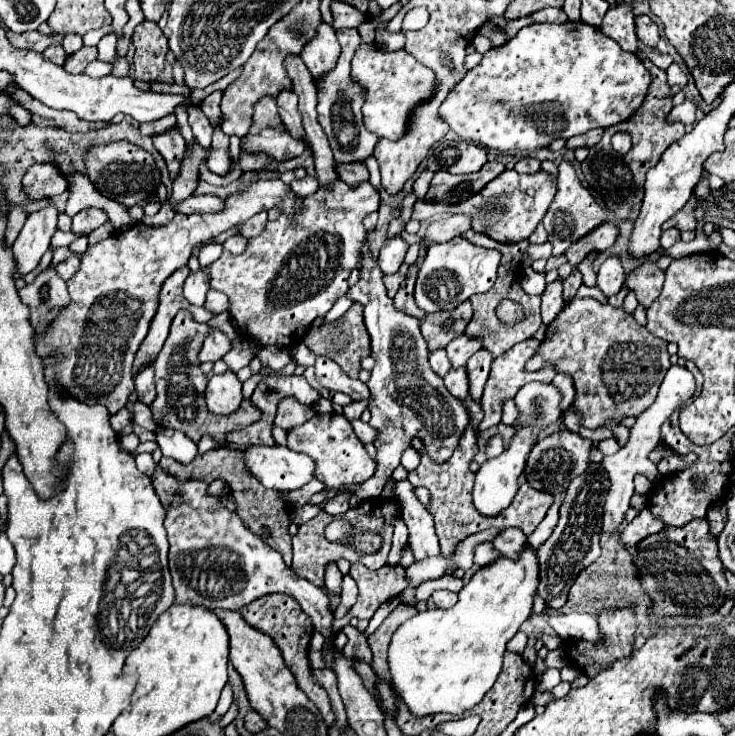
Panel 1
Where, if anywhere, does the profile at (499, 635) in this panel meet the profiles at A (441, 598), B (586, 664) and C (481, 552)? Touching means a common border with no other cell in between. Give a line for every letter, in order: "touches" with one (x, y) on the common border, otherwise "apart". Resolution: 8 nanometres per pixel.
A: touches (450, 606)
B: apart
C: touches (491, 563)

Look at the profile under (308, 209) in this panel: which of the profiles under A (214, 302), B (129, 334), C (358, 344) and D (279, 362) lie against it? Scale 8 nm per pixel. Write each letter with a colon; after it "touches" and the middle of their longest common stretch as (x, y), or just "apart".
A: touches (226, 297)
B: touches (297, 209)
C: touches (306, 333)
D: touches (275, 345)

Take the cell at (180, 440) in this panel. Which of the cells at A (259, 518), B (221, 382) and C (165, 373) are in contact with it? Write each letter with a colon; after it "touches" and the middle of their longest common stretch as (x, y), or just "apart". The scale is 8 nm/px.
A: touches (179, 461)
B: apart
C: touches (179, 430)

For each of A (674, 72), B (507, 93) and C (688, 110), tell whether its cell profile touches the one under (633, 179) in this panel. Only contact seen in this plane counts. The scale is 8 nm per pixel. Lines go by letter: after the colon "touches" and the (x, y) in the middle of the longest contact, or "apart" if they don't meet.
A: touches (667, 79)
B: touches (643, 101)
C: touches (672, 122)

